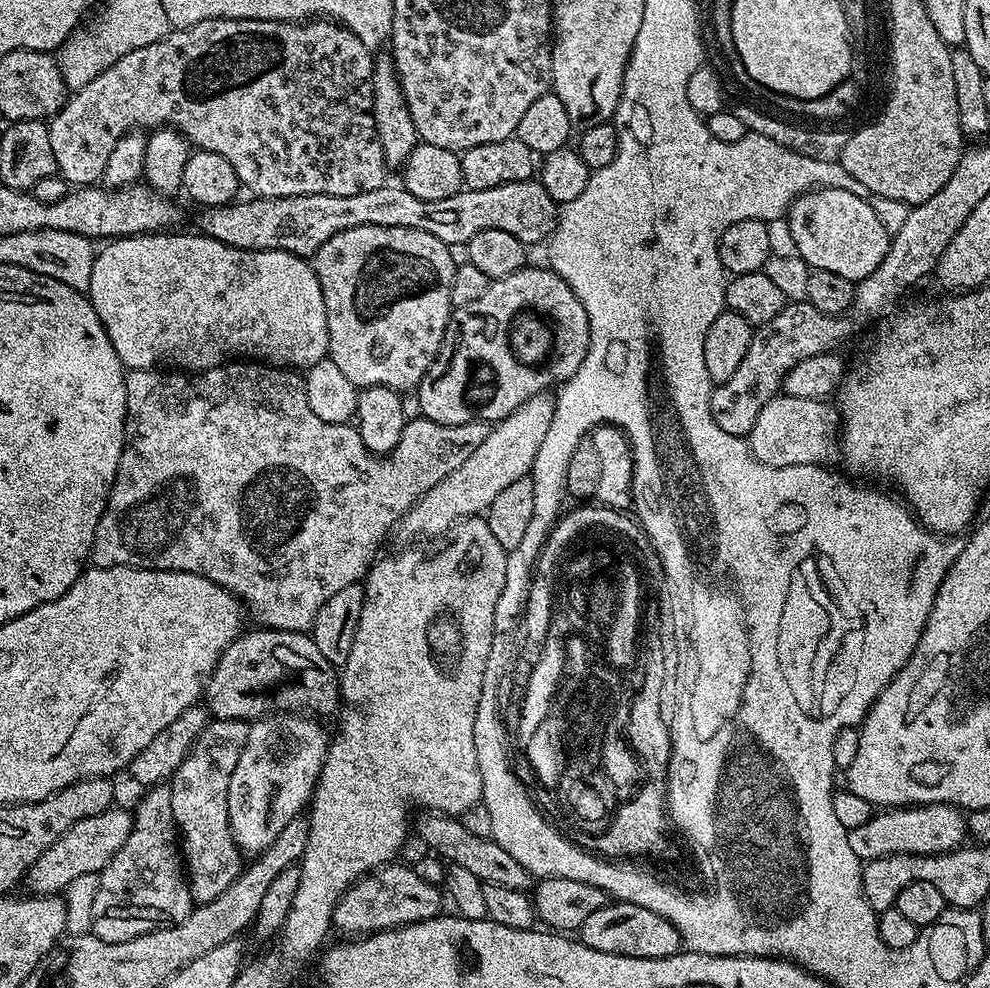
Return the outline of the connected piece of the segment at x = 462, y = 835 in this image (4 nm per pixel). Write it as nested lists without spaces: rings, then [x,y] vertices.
[[[424,810],[419,815],[420,817],[417,820],[415,817],[414,820],[415,835],[441,860],[470,870],[470,873],[474,874],[483,885],[497,884],[506,886],[506,890],[518,890],[519,892],[528,892],[533,887],[532,873],[528,872],[526,866],[522,866],[522,862],[518,862],[509,852],[502,850],[502,846],[498,846],[496,840],[478,838],[476,835],[470,834],[470,830],[466,830],[466,826],[462,826],[459,818],[445,816],[443,812]]]

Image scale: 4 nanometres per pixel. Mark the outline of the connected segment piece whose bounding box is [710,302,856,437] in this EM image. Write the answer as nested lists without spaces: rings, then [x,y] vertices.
[[[807,302],[785,303],[783,310],[774,314],[774,318],[770,318],[770,322],[759,325],[753,331],[750,350],[746,350],[746,358],[742,358],[738,370],[734,370],[734,378],[726,378],[726,382],[713,387],[710,410],[714,422],[718,422],[718,426],[722,426],[722,430],[726,430],[726,434],[747,437],[748,433],[752,431],[762,406],[766,406],[766,402],[770,402],[770,398],[774,398],[781,391],[786,374],[790,374],[790,370],[794,370],[794,366],[798,366],[798,362],[802,362],[802,358],[814,358],[823,352],[837,351],[841,347],[839,344],[846,343],[855,334],[856,324],[850,317],[851,315],[848,314],[823,312]]]

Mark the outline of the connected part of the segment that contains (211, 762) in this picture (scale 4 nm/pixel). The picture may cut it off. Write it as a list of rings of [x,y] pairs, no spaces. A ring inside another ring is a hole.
[[[209,719],[208,725],[202,730],[202,734],[198,734],[194,746],[188,751],[182,766],[178,766],[178,770],[170,781],[172,790],[170,806],[174,810],[178,840],[182,845],[182,860],[186,865],[188,889],[196,904],[214,902],[214,898],[218,898],[222,890],[226,890],[226,886],[233,884],[242,875],[242,864],[240,868],[242,853],[230,830],[228,791],[230,790],[230,774],[234,774],[234,766],[238,766],[240,750],[248,737],[248,726],[247,720]]]

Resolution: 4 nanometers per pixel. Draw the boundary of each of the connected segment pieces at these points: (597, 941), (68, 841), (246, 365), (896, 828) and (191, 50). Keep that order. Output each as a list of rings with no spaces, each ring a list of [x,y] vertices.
[[[609,902],[602,906],[602,910],[594,910],[594,914],[590,914],[578,929],[578,939],[581,944],[590,946],[590,950],[630,958],[665,960],[668,956],[675,956],[682,948],[680,931],[666,918],[654,914],[654,910],[646,910],[646,906],[623,902]]]
[[[113,806],[102,814],[94,814],[94,818],[82,818],[82,822],[74,822],[58,842],[54,842],[30,866],[26,883],[27,891],[38,896],[56,896],[79,878],[81,874],[99,874],[107,864],[122,850],[122,842],[130,836],[132,829],[132,812],[129,809]]]
[[[225,362],[219,364],[217,368],[191,374],[183,370],[133,368],[125,375],[124,381],[126,382],[126,394],[128,395],[126,398],[128,421],[126,422],[126,430],[124,431],[124,449],[122,450],[122,458],[118,462],[118,474],[114,478],[114,486],[108,495],[108,504],[104,508],[102,518],[98,522],[98,530],[94,530],[94,542],[92,543],[90,553],[91,563],[98,568],[157,568],[163,572],[189,572],[190,574],[198,574],[202,578],[210,578],[210,582],[222,586],[231,596],[235,596],[246,609],[247,615],[249,612],[249,614],[257,620],[255,623],[259,625],[259,627],[290,630],[291,632],[311,633],[314,618],[318,614],[318,610],[322,610],[324,603],[330,598],[334,598],[334,594],[338,594],[338,590],[343,590],[344,587],[350,586],[351,584],[359,584],[367,577],[368,569],[372,567],[374,561],[377,559],[378,553],[376,553],[376,551],[379,550],[380,543],[384,540],[384,535],[386,535],[395,524],[397,527],[410,509],[412,509],[431,488],[438,486],[438,482],[442,482],[442,478],[454,474],[454,470],[458,470],[458,466],[462,466],[462,462],[466,462],[466,458],[470,458],[470,454],[474,454],[474,450],[478,450],[478,446],[482,446],[482,441],[486,439],[486,434],[489,429],[489,425],[483,420],[466,422],[458,426],[446,426],[445,424],[439,424],[433,420],[425,420],[423,418],[415,418],[416,420],[409,419],[402,430],[398,446],[394,446],[394,450],[387,454],[377,454],[371,452],[371,450],[365,446],[360,437],[360,431],[351,423],[335,424],[334,422],[322,422],[322,418],[318,418],[318,414],[314,414],[314,410],[310,410],[310,402],[306,402],[304,377],[296,370],[277,368],[263,362]]]
[[[924,804],[875,813],[862,826],[849,829],[847,845],[862,862],[867,862],[902,852],[920,855],[950,852],[961,847],[966,837],[967,819],[958,808],[949,804]]]
[[[313,18],[303,22],[291,20],[203,20],[189,28],[169,30],[162,38],[142,46],[138,50],[130,50],[114,66],[102,70],[98,78],[86,82],[86,86],[75,89],[65,99],[55,116],[47,121],[50,134],[50,146],[54,150],[54,162],[59,175],[72,186],[92,186],[103,177],[106,170],[106,158],[110,158],[110,150],[126,133],[136,130],[155,130],[171,126],[187,138],[189,145],[202,152],[222,154],[230,166],[234,166],[234,174],[238,174],[241,185],[249,188],[253,197],[257,196],[305,196],[306,194],[334,194],[335,196],[353,196],[366,194],[366,190],[378,190],[386,183],[386,174],[390,169],[384,162],[382,142],[378,138],[378,130],[374,122],[374,98],[372,97],[373,53],[343,24],[331,18]]]

